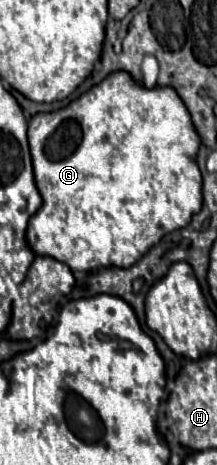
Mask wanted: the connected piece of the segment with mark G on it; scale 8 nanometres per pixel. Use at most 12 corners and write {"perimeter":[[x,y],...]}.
{"perimeter":[[173,87],[29,121],[33,253],[127,269],[201,209]]}

